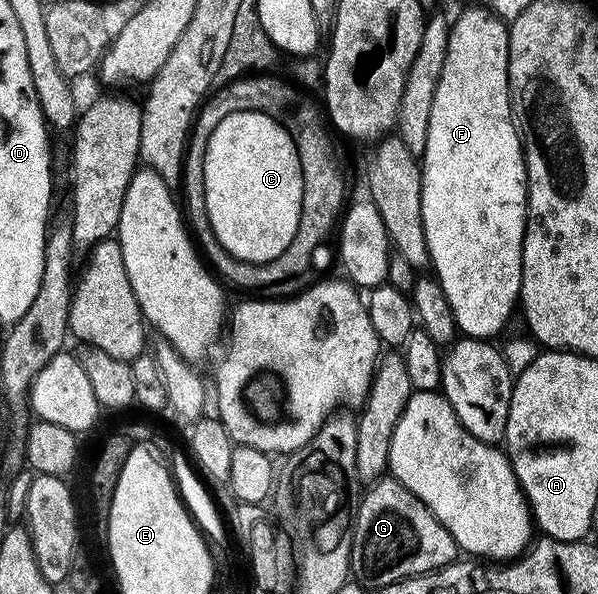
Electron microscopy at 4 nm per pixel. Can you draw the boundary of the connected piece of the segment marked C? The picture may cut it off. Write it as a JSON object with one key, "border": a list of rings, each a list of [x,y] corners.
{"border":[[[239,110],[226,116],[206,143],[203,174],[209,224],[227,255],[241,262],[267,262],[282,255],[291,244],[302,215],[301,155],[296,152],[293,135],[285,125],[280,126],[275,120],[273,115],[257,110]]]}

